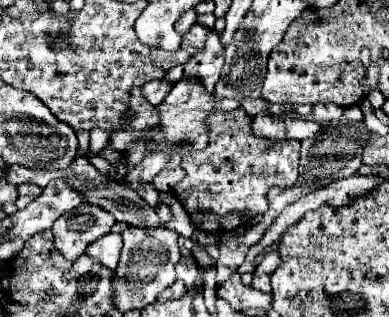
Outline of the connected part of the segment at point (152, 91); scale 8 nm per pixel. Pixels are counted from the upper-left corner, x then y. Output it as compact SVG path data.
M150 81L148 85L142 85L144 97L152 105L158 105L168 95L168 89L172 89L172 85L166 81Z

